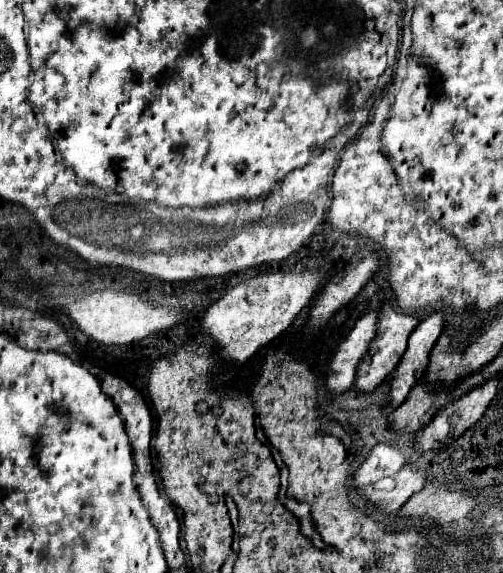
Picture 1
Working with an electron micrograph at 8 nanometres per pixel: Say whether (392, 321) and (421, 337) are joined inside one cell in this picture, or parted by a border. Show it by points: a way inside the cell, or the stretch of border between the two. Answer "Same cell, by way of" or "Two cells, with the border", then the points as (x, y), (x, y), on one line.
Two cells, with the border (391, 376), (406, 351), (410, 334), (412, 334), (414, 328), (418, 326), (421, 320)

